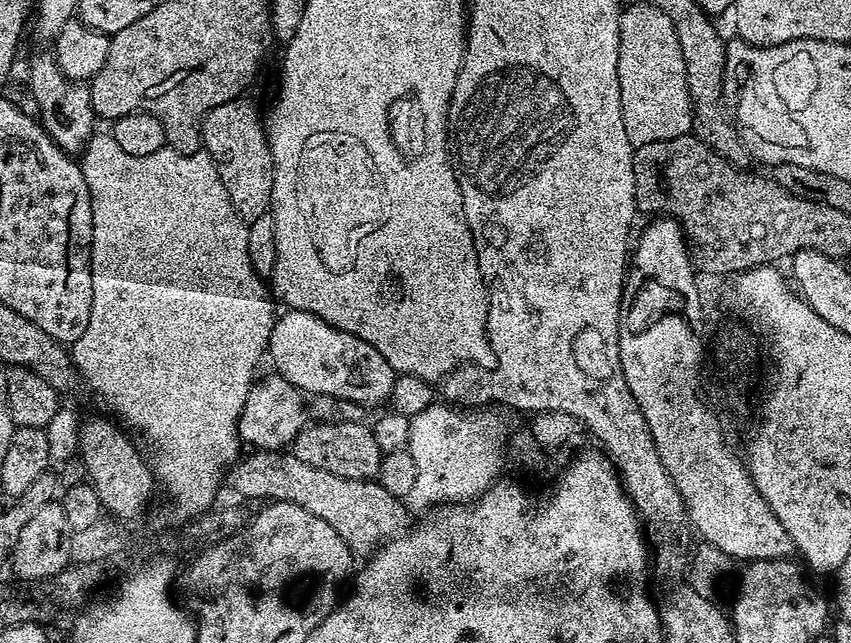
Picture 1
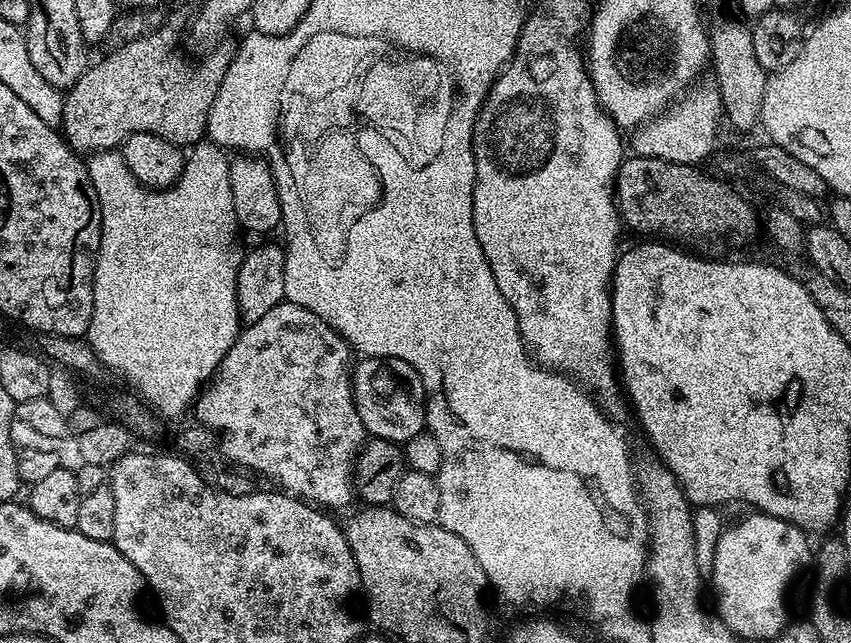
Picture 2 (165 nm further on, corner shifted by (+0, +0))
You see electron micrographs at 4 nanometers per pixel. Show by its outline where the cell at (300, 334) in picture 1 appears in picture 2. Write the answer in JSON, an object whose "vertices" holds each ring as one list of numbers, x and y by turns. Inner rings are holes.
{"vertices":[[366,356,355,361,352,374,352,397,369,437,389,440,401,446,425,431,424,387,422,378,398,358]]}

